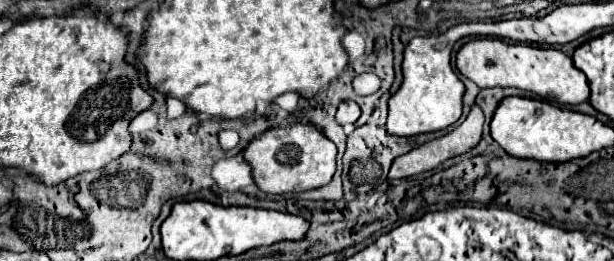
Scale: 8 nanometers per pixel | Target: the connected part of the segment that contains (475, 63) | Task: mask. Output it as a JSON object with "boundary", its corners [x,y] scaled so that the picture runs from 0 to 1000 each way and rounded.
{"boundary":[[[782,146],[749,184],[743,261],[782,337],[847,337],[909,398],[945,398],[961,368],[954,291],[935,261],[935,238],[925,207],[906,184],[873,184],[860,169],[831,169],[808,146]]]}

